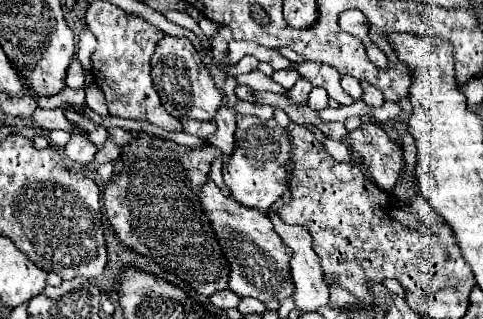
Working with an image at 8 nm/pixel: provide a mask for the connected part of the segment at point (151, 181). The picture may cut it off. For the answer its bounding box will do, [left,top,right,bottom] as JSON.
[103,133,229,297]

